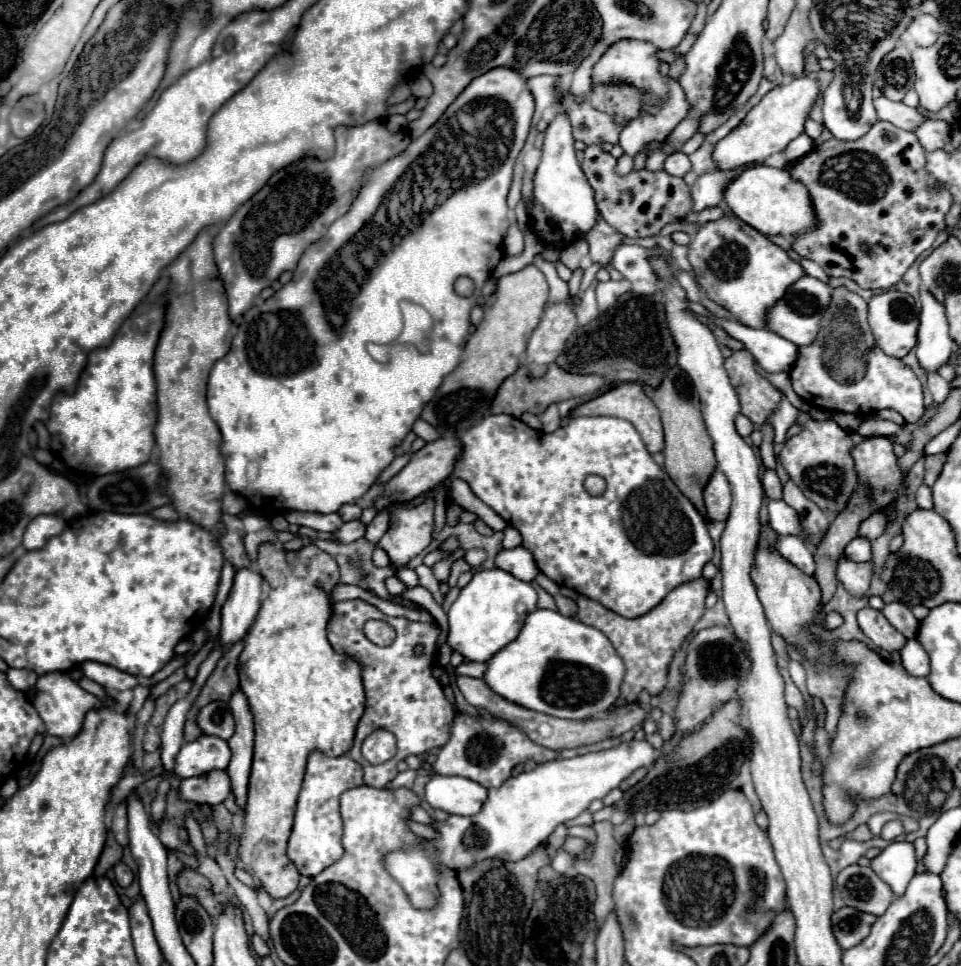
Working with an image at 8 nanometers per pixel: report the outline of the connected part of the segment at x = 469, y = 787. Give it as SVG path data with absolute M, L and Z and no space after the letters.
M432 776L426 784L426 802L448 814L472 816L486 800L486 788L460 776Z

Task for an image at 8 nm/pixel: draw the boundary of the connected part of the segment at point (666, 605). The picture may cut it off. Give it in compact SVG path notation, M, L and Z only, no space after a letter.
M704 578L686 582L678 588L674 588L654 610L650 610L648 614L644 614L640 618L632 618L632 620L604 608L600 602L596 602L588 596L578 596L576 620L604 632L608 636L608 640L612 640L616 654L624 660L624 666L626 666L624 684L620 686L620 700L616 700L616 704L610 708L610 712L614 712L620 704L636 702L638 694L642 690L646 690L650 696L656 696L666 688L668 666L670 666L674 654L682 648L682 642L686 640L686 636L692 632L694 624L704 614L704 600L706 600L708 592L710 592L710 582Z

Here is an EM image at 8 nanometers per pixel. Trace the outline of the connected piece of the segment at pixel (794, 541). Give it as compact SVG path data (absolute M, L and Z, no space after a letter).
M776 536L774 550L784 560L788 560L798 570L802 570L804 574L814 574L814 570L816 570L814 554L812 554L812 550L798 536Z

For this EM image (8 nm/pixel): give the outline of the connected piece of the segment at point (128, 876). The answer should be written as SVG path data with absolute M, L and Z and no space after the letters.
M118 862L118 864L114 866L114 874L116 874L116 882L118 882L122 888L128 888L128 886L132 884L132 880L134 880L134 872L132 872L126 864L122 864L122 862Z

